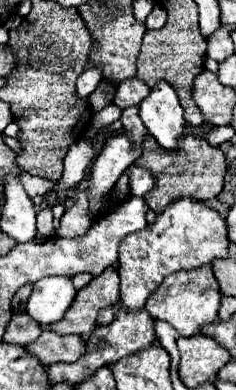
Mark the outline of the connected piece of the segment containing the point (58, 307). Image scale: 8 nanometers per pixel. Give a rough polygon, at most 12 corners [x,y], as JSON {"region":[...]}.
{"region":[[67,276],[33,284],[27,314],[43,328],[59,322],[77,290]]}

